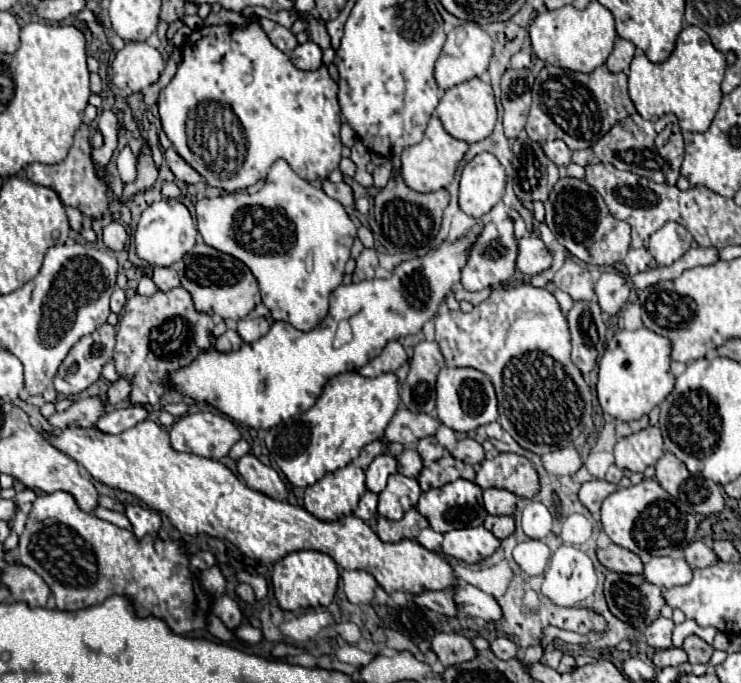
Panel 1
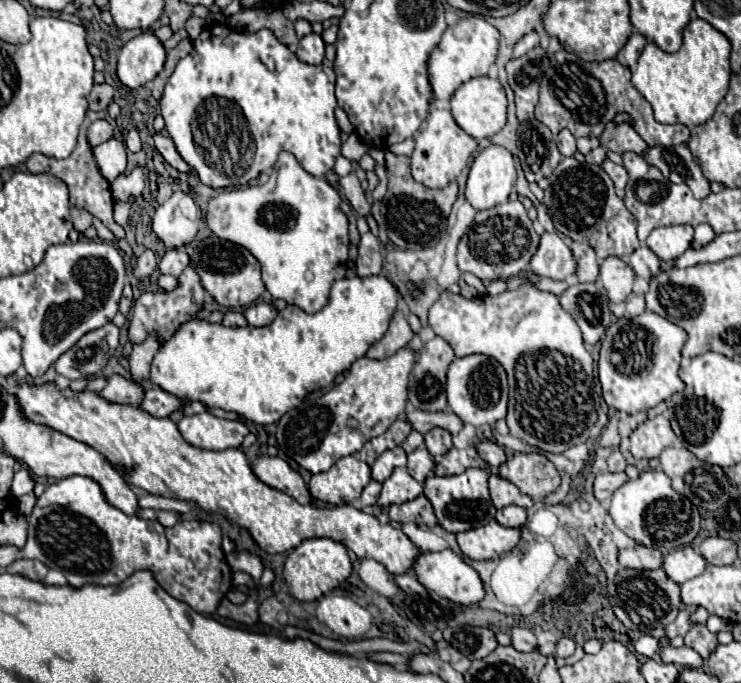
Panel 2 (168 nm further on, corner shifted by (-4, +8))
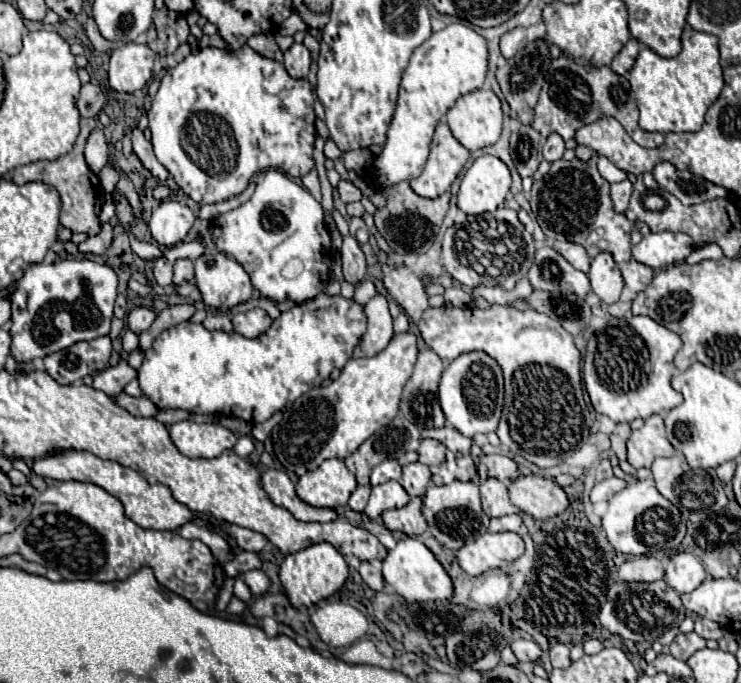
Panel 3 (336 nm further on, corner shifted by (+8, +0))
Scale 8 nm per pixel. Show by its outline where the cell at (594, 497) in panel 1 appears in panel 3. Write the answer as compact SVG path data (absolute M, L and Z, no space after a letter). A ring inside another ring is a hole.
M618 478L602 480L602 482L598 482L598 484L592 488L590 500L592 500L592 504L604 502L604 500L608 500L610 496L614 496L618 490L622 490L624 486L626 486L626 482L624 482L624 480L618 480Z

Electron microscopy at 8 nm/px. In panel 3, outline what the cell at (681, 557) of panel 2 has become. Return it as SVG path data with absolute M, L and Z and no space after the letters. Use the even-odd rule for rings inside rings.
M674 554L666 566L666 584L672 586L676 592L692 592L702 584L706 578L706 570L702 562L692 554Z

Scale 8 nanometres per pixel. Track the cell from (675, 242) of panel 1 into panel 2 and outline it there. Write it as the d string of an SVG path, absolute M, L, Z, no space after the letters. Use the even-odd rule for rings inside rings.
M662 226L650 232L646 244L660 260L674 262L692 246L692 238L694 238L692 226Z

